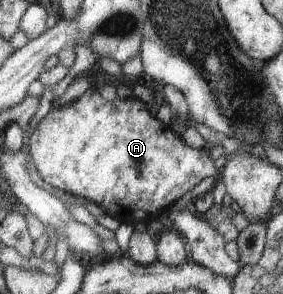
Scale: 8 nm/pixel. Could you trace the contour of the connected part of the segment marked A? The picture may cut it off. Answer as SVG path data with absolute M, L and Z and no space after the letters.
M96 85L84 96L68 106L52 110L34 129L28 146L28 152L35 168L43 181L74 197L79 196L85 202L94 202L104 208L110 217L122 223L149 224L158 219L174 203L200 184L204 178L218 180L221 167L209 158L208 146L202 149L190 148L171 124L160 122L150 114L150 108L142 100L131 96L127 99L116 97L108 102L102 98Z

